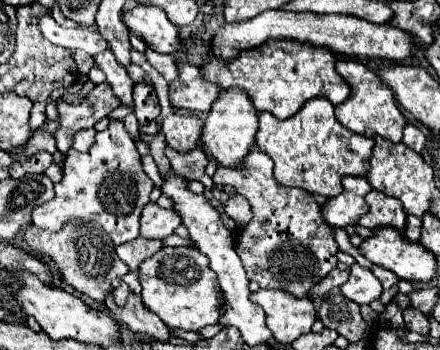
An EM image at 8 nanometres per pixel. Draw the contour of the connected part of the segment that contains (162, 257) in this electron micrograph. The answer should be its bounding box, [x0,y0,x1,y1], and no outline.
[140,247,222,331]

